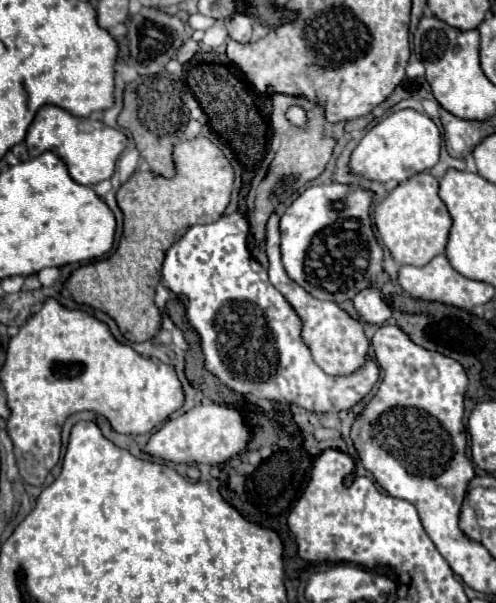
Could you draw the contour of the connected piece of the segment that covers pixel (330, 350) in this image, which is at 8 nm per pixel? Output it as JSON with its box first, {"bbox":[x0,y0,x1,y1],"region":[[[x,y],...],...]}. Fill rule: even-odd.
{"bbox":[266,213,369,373],"region":[[[276,213],[268,219],[268,225],[266,225],[266,255],[270,261],[270,267],[268,267],[270,281],[286,297],[290,307],[300,317],[300,321],[302,321],[300,337],[302,337],[304,345],[310,349],[316,365],[320,369],[324,369],[326,373],[356,371],[356,367],[360,367],[360,363],[364,363],[369,348],[369,340],[364,335],[362,325],[356,319],[352,319],[348,313],[344,313],[336,303],[320,301],[320,299],[308,295],[308,291],[304,291],[298,283],[294,283],[288,277],[288,273],[284,271],[282,261],[280,261],[280,231],[278,231],[278,215]]]}

